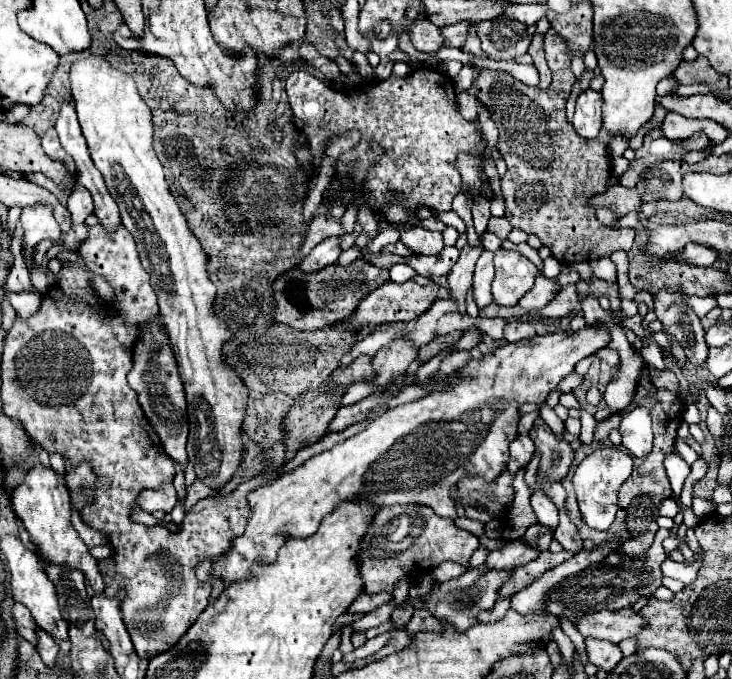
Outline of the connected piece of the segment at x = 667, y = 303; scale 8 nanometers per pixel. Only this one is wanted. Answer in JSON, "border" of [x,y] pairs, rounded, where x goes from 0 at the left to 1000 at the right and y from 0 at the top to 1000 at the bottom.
{"border":[[[900,429],[895,434],[895,461],[898,470],[936,514],[939,532],[947,538],[958,538],[966,529],[966,505],[960,499],[960,479],[949,458],[939,452],[930,440],[930,432]]]}

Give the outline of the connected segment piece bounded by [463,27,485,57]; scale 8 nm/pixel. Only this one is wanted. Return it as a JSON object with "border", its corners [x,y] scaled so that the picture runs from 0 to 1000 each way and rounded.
{"border":[[[646,40],[641,43],[641,52],[638,52],[638,63],[633,66],[633,75],[643,78],[646,84],[663,84],[663,81],[657,78],[657,72],[654,72],[654,57],[652,57],[652,52],[649,52],[649,43],[646,43]]]}

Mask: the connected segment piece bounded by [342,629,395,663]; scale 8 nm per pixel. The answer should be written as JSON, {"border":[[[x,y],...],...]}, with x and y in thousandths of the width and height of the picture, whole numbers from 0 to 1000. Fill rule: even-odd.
{"border":[[[534,926],[529,932],[523,932],[512,940],[501,943],[496,951],[484,956],[481,960],[470,965],[467,972],[475,976],[481,976],[486,972],[499,969],[516,960],[534,941],[538,931],[540,928]]]}

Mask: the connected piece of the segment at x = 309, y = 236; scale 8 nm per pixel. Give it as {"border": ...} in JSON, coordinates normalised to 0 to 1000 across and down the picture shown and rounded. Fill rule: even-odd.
{"border":[[[433,317],[422,331],[419,331],[419,343],[417,343],[417,352],[414,352],[414,361],[408,364],[408,373],[411,376],[422,376],[422,370],[436,361],[439,355],[444,355],[447,349],[455,349],[455,346],[469,346],[469,334],[463,331],[463,325],[455,325],[452,320],[447,317]]]}

